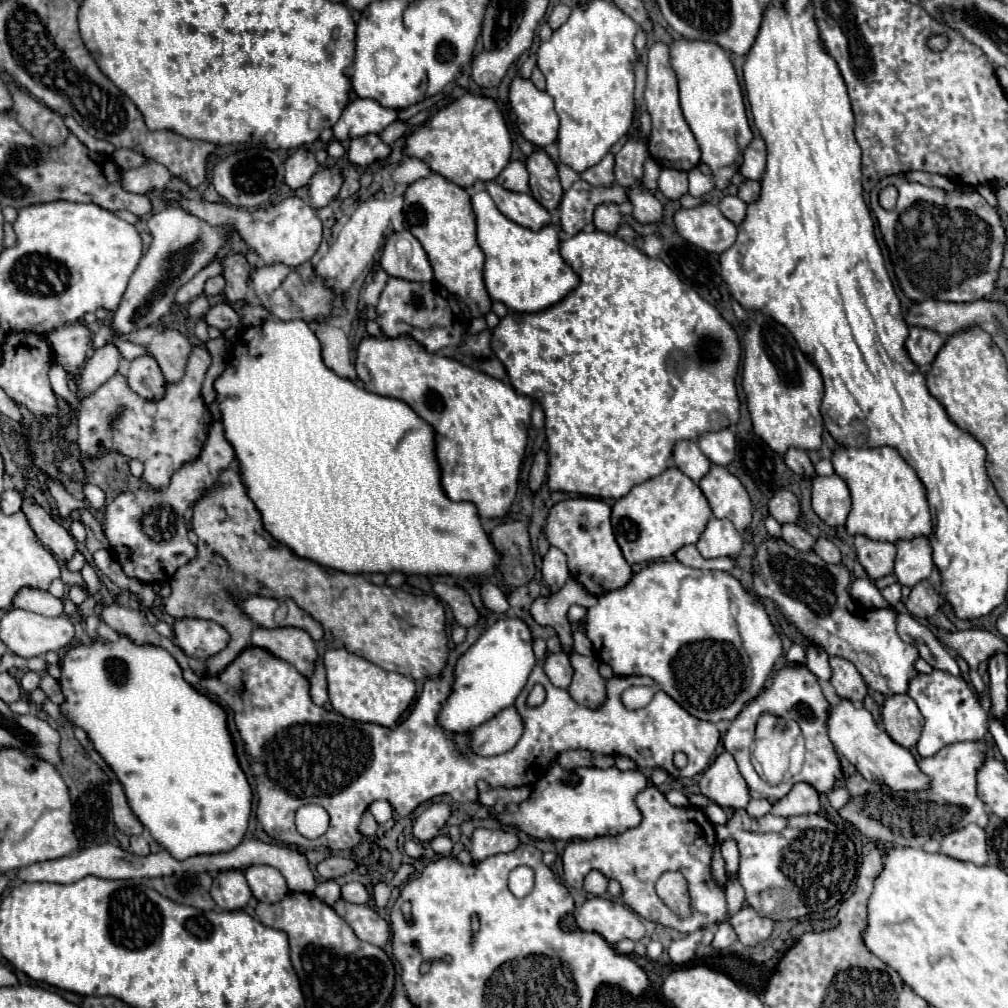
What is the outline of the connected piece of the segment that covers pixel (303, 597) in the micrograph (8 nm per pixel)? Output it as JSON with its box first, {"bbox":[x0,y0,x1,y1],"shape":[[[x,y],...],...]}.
{"bbox":[164,471,448,679],"shape":[[[220,471],[216,487],[194,503],[192,529],[198,535],[198,555],[190,563],[192,571],[178,569],[174,573],[170,581],[172,593],[164,601],[164,609],[176,619],[192,615],[216,621],[230,633],[228,647],[206,659],[208,677],[224,671],[246,647],[250,647],[254,621],[238,603],[252,595],[274,599],[290,597],[324,629],[332,631],[350,653],[386,671],[402,673],[412,679],[438,677],[442,671],[448,657],[448,637],[444,629],[444,605],[438,597],[374,585],[362,575],[348,575],[296,557],[262,527],[260,513],[248,499],[238,471]]]}

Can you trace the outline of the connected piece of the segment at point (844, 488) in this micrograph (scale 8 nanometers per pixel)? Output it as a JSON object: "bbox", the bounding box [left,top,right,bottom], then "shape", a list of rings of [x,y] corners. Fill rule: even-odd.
{"bbox":[812,473,850,527],"shape":[[[836,473],[830,477],[816,475],[812,479],[812,507],[830,527],[842,525],[850,511],[848,485]]]}

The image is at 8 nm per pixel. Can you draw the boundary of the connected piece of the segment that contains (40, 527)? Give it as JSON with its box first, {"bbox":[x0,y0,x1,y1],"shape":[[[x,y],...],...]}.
{"bbox":[22,497,76,561],"shape":[[[22,497],[22,513],[26,515],[36,537],[56,555],[56,559],[68,561],[76,553],[72,535],[60,523],[56,523],[50,513],[46,513],[44,507],[34,501],[34,497]]]}

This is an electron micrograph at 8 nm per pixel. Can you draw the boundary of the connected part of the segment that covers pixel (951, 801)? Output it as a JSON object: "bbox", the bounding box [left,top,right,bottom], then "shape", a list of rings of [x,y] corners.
{"bbox":[838,741,988,847],"shape":[[[964,741],[948,745],[934,757],[920,759],[920,771],[930,777],[928,789],[922,791],[892,791],[890,787],[880,789],[878,783],[866,781],[860,773],[846,775],[844,787],[848,789],[850,799],[842,809],[838,809],[838,815],[864,837],[900,847],[922,847],[928,839],[942,839],[944,835],[970,823],[986,827],[988,811],[976,795],[976,771],[984,763],[986,753],[986,743]]]}

